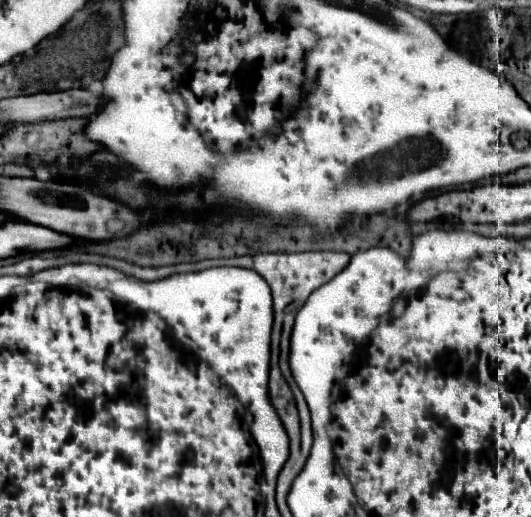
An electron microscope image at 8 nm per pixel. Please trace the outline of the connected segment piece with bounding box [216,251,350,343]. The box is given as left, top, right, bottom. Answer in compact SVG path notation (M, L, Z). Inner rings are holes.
M320 251L320 253L258 253L252 257L232 257L232 259L216 259L218 265L236 265L236 267L246 267L256 271L266 279L266 283L272 289L274 297L274 341L280 337L280 333L290 333L294 325L296 313L302 309L306 303L308 295L318 289L320 285L328 283L332 277L336 277L348 263L350 255L348 253L336 253L336 251Z

